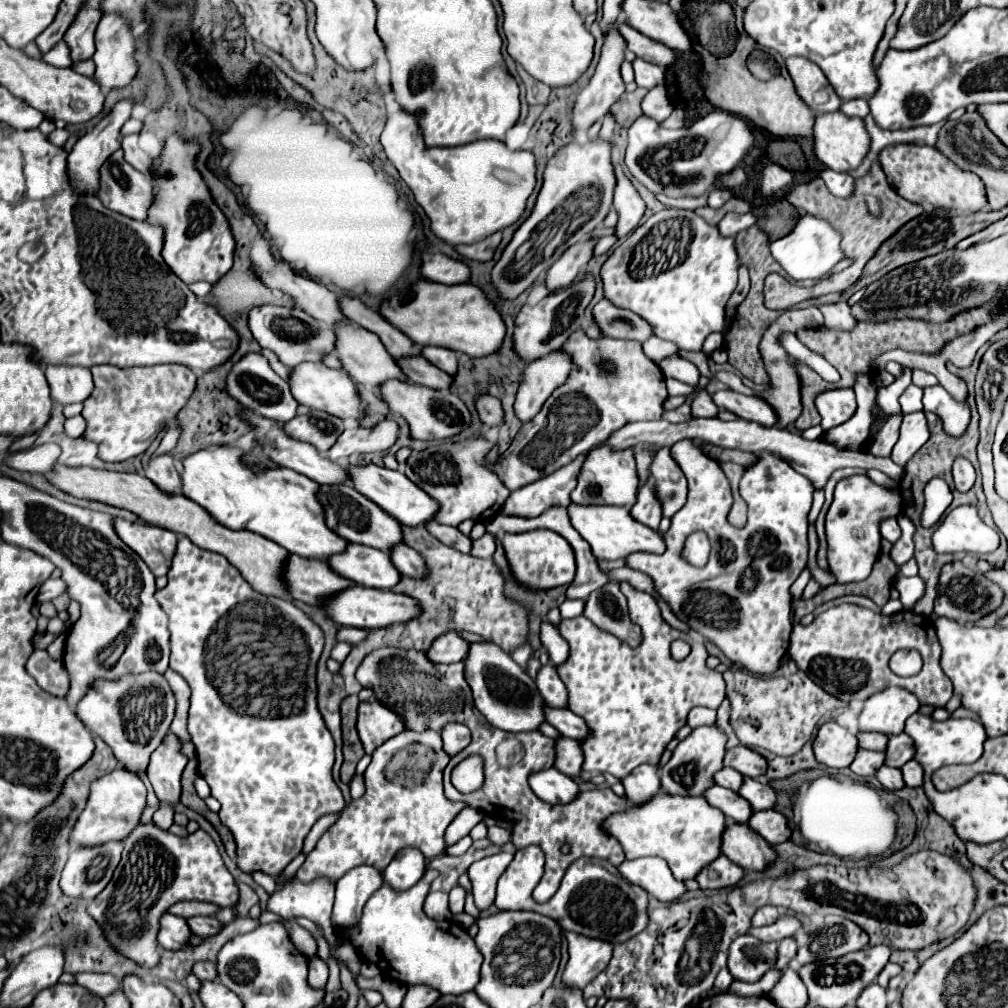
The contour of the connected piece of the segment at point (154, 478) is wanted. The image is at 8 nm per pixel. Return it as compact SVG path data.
M172 455L152 459L148 463L146 477L166 495L174 495L180 489L180 475L178 475L178 469L176 469Z

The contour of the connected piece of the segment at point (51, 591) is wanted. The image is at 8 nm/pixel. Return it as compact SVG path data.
M48 579L42 587L40 587L40 593L38 593L38 601L50 601L54 597L58 597L60 593L64 593L66 587L64 587L64 581L62 579Z

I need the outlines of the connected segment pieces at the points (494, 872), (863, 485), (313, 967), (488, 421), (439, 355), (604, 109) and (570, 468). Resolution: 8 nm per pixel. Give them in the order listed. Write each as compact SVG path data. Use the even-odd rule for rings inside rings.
M496 853L490 857L484 857L468 867L468 877L472 883L472 895L478 909L486 909L494 903L494 889L496 881L500 879L502 871L512 861L510 853Z
M852 475L838 481L834 501L826 515L826 541L828 541L828 569L838 583L864 581L880 553L880 523L888 517L902 513L902 497L898 490L890 491L876 485L868 475Z
M314 957L314 959L310 961L308 983L310 983L310 987L314 987L314 989L324 989L326 981L328 981L328 965L326 965L322 959Z
M480 395L476 401L476 411L478 411L478 417L480 421L486 425L486 427L496 427L502 423L504 419L504 411L500 407L500 399L492 397L492 395Z
M422 347L422 357L426 357L430 363L434 363L438 369L446 371L448 375L452 375L452 371L456 371L456 355L450 349L444 347Z
M612 27L604 37L602 57L600 57L600 63L596 67L594 77L576 97L576 103L572 109L572 127L574 129L590 129L602 115L608 113L612 103L616 103L616 99L624 93L624 81L620 77L620 63L624 61L624 49L626 49L624 41L616 35L616 27Z
M584 451L574 461L560 467L558 471L550 473L548 477L542 477L530 485L510 493L510 497L502 505L502 513L532 517L532 515L540 515L540 511L546 511L548 507L552 507L552 503L568 507L570 493L576 487L576 477L578 477L588 453L590 451Z

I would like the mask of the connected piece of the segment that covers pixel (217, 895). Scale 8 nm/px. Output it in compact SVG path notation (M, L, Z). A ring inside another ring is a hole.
M140 823L124 841L122 861L108 887L90 901L88 913L104 927L104 933L112 939L114 947L120 947L120 951L130 959L136 959L136 963L152 967L160 961L156 943L158 917L170 905L184 899L206 901L218 907L236 903L238 887L226 869L216 843L204 829L178 837L170 831L162 831L154 823Z

